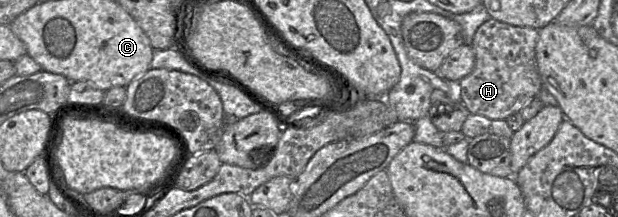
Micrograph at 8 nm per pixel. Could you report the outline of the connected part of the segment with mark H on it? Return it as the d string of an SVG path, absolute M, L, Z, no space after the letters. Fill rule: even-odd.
M492 17L479 26L471 43L475 52L474 69L460 80L461 102L471 114L505 120L538 97L543 87L536 65L538 37L539 30L535 28L513 26Z

